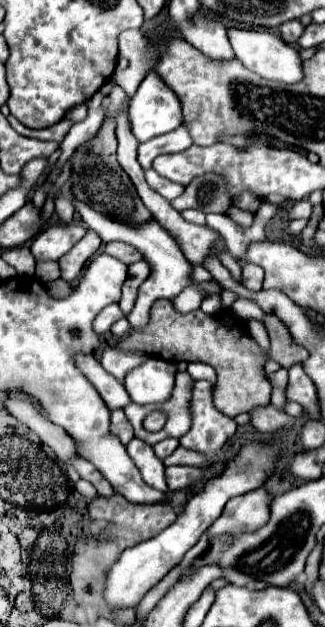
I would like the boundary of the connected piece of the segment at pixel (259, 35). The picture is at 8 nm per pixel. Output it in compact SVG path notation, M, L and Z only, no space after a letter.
M231 28L229 30L229 38L231 38L231 46L235 50L235 56L239 58L239 62L259 74L265 80L275 80L275 82L283 82L283 84L297 84L303 80L303 60L299 56L299 50L285 44L275 32L271 30L239 30L239 28Z

